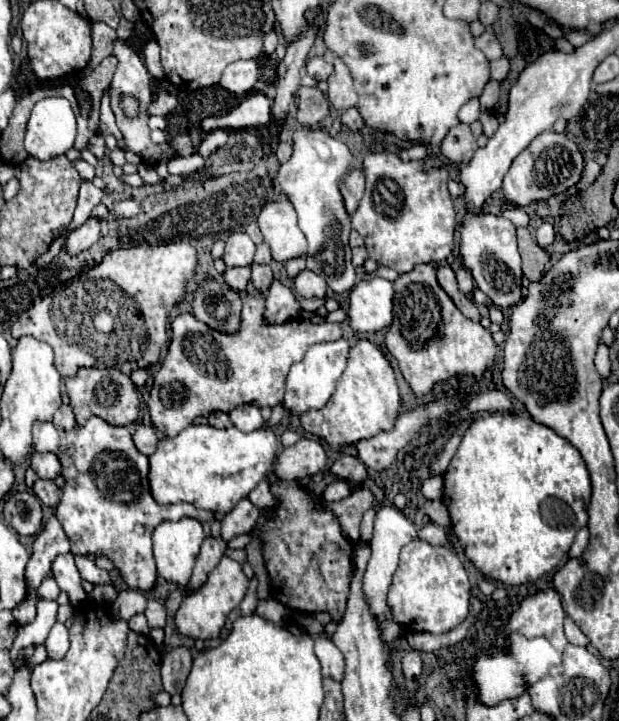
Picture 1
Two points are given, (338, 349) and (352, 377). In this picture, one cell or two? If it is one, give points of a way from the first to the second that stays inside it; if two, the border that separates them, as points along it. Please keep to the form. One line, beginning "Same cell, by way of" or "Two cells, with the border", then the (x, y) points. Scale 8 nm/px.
Two cells, with the border (309, 410), (322, 409), (331, 399), (331, 396), (333, 396), (337, 382), (347, 367), (349, 350), (352, 344)

